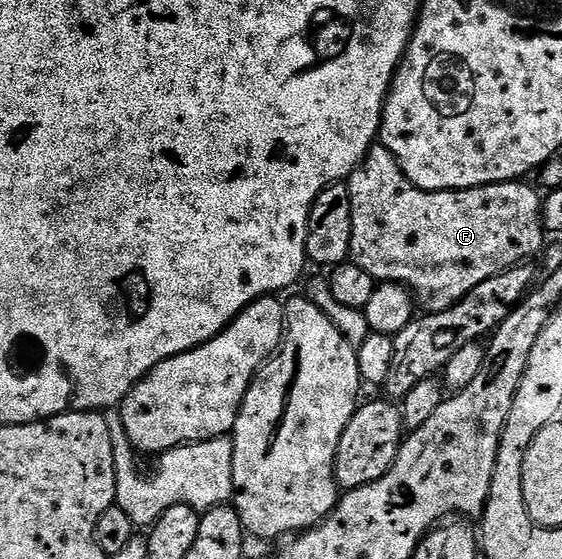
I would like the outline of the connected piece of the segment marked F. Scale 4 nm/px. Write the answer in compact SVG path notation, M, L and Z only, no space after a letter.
M375 145L370 148L362 164L351 173L348 180L350 200L352 201L352 241L350 242L349 262L359 266L364 273L370 274L378 283L399 283L402 287L407 288L415 304L423 312L433 313L452 309L452 305L456 305L465 295L472 293L472 289L476 289L476 285L496 277L500 272L507 271L509 267L516 267L520 263L533 260L533 255L541 249L542 235L544 236L542 225L543 196L537 195L528 184L529 182L526 181L515 181L512 183L493 183L463 191L425 191L412 181L408 181L408 177L400 169L393 153L386 147Z

